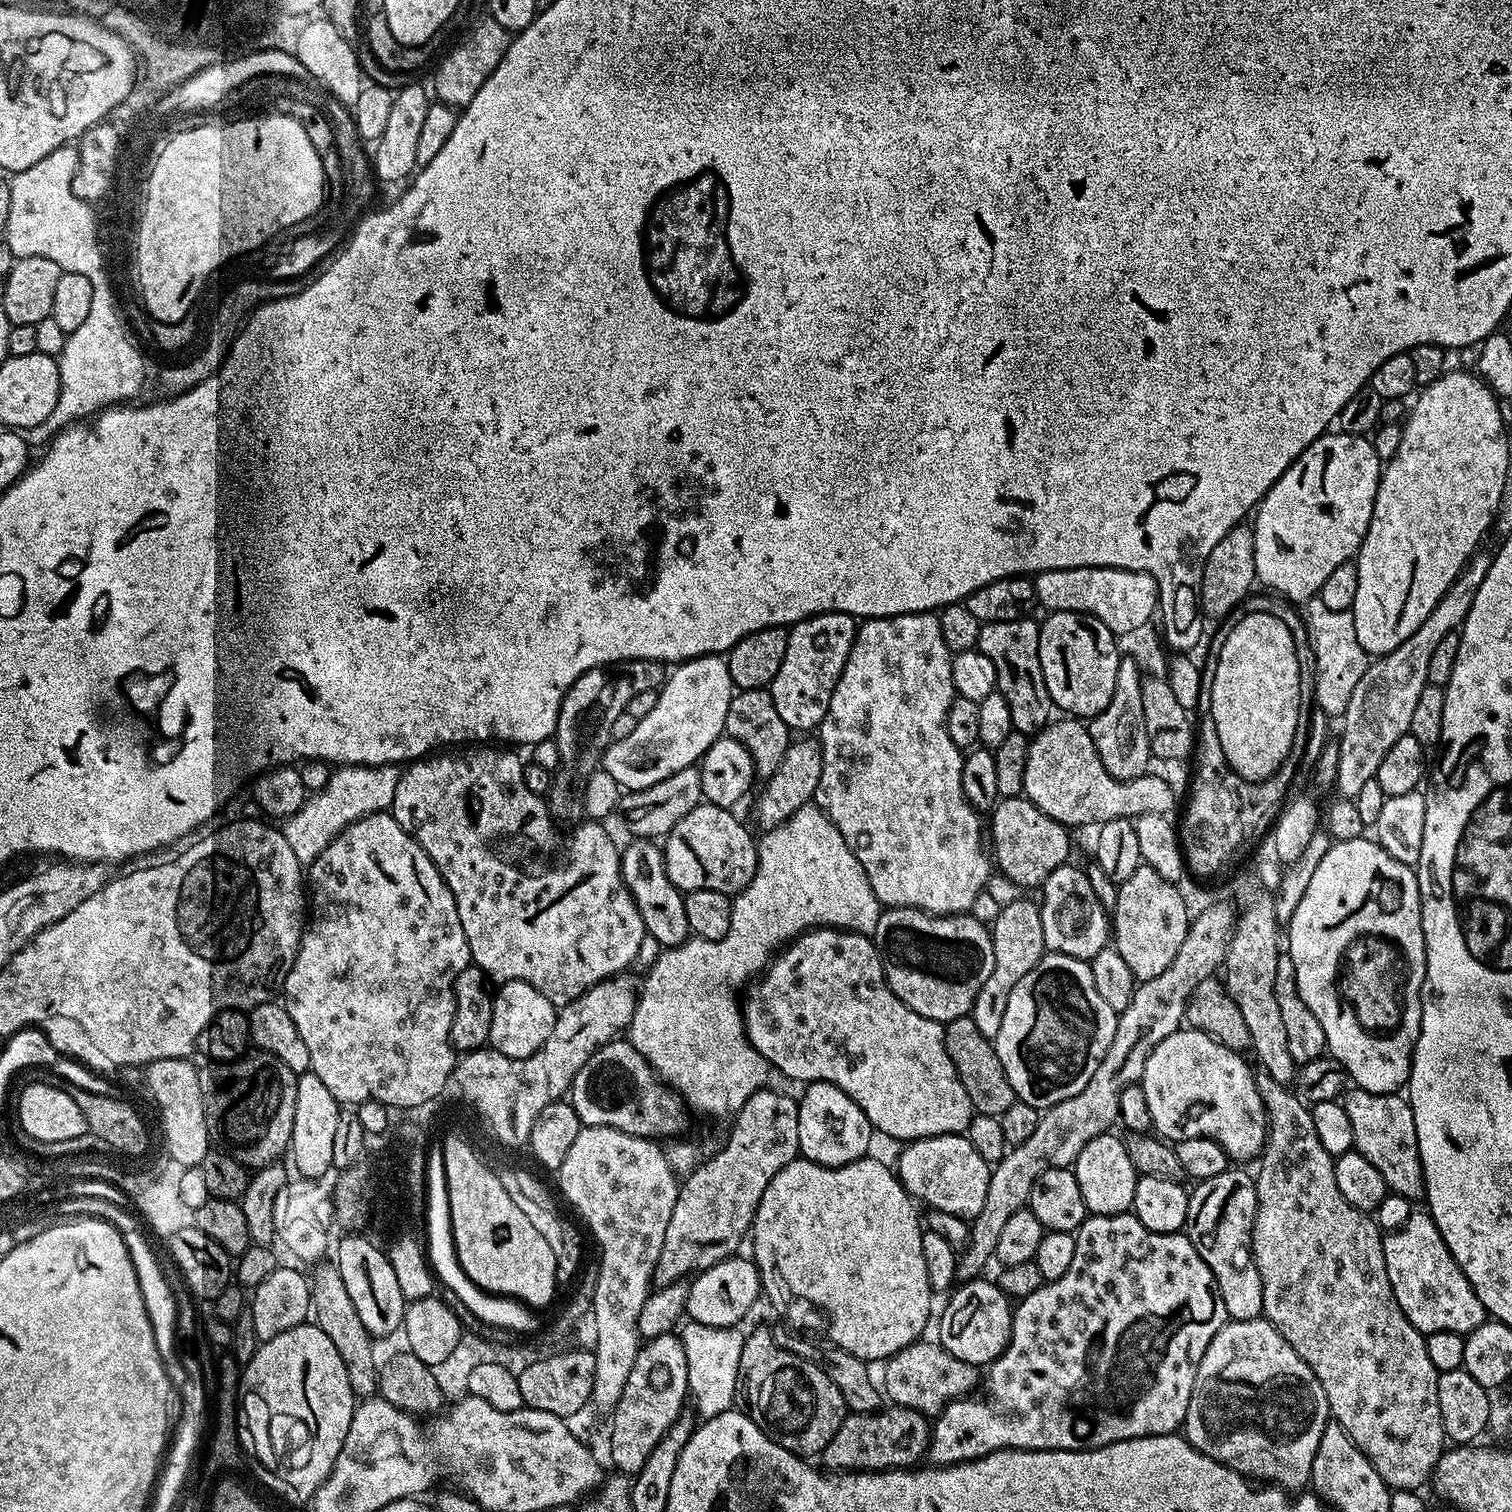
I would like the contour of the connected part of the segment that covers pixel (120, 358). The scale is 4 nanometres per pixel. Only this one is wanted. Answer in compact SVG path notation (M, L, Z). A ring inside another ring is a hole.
M96 270L90 277L93 300L89 314L82 326L69 333L63 350L58 357L60 365L60 397L54 414L44 424L31 429L33 441L51 441L52 437L68 425L91 418L98 412L111 409L111 404L120 404L140 392L144 384L144 368L140 364L128 364L136 348L128 337L128 328L120 306L112 306L112 296L104 278L104 272Z

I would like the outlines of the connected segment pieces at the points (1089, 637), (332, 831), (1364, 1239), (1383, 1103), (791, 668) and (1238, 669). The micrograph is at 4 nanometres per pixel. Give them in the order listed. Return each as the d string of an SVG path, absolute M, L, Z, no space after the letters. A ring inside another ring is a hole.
M1050 612L1040 625L1038 658L1042 662L1042 678L1046 678L1046 690L1053 705L1064 711L1061 713L1072 718L1091 718L1110 706L1122 655L1116 640L1117 633L1110 631L1097 616L1081 612Z
M394 764L339 765L330 774L330 782L326 782L322 790L311 793L304 805L283 821L282 831L290 850L294 850L294 858L298 858L301 866L312 864L346 826L375 812L389 811L400 773L401 769Z
M1260 1070L1255 1073L1258 1094L1264 1103L1264 1110L1268 1114L1268 1139L1264 1145L1262 1159L1259 1161L1260 1173L1255 1173L1256 1193L1258 1194L1258 1210L1252 1227L1252 1260L1256 1264L1258 1274L1262 1278L1262 1306L1263 1319L1269 1320L1298 1350L1298 1358L1314 1370L1318 1382L1322 1382L1322 1390L1326 1390L1326 1402L1331 1419L1346 1430L1346 1434L1370 1458L1374 1470L1382 1474L1382 1478L1393 1490L1420 1490L1423 1484L1427 1485L1432 1478L1436 1463L1446 1450L1446 1437L1442 1426L1442 1410L1438 1407L1438 1378L1441 1372L1435 1368L1427 1353L1425 1333L1419 1332L1402 1314L1402 1306L1398 1306L1398 1298L1394 1298L1394 1290L1390 1286L1390 1274L1386 1274L1386 1258L1384 1257L1384 1236L1378 1225L1372 1221L1373 1217L1367 1212L1358 1210L1342 1198L1342 1190L1338 1190L1338 1182L1334 1178L1334 1157L1318 1142L1318 1133L1314 1127L1311 1107L1301 1100L1299 1095L1289 1085L1274 1082L1268 1073Z
M1352 1086L1345 1091L1342 1103L1354 1130L1355 1151L1378 1166L1378 1174L1382 1174L1389 1193L1397 1192L1408 1200L1423 1201L1424 1171L1418 1150L1418 1130L1414 1130L1414 1114L1407 1099L1400 1094L1374 1094Z
M823 612L821 616L811 616L800 620L787 629L788 641L786 652L783 655L782 666L774 676L770 685L770 691L774 698L774 706L778 709L778 718L786 722L789 730L798 731L800 734L808 734L811 728L819 729L829 719L830 709L834 704L840 686L840 675L846 666L846 658L852 649L852 643L856 637L858 620L855 616L847 616L844 612Z
M1251 612L1242 618L1242 622L1238 622L1238 626L1234 626L1234 631L1230 634L1230 638L1226 638L1226 643L1221 652L1218 652L1218 670L1214 670L1214 682L1207 685L1206 711L1214 718L1214 726L1218 730L1218 742L1222 742L1222 754L1226 754L1226 762L1235 770L1238 775L1249 782L1263 782L1269 780L1275 772L1281 768L1285 760L1293 755L1292 744L1297 743L1296 727L1302 719L1300 714L1300 681L1302 679L1302 661L1298 658L1298 654L1294 650L1294 638L1290 638L1290 630L1286 627L1286 622L1282 622L1282 618L1274 612Z

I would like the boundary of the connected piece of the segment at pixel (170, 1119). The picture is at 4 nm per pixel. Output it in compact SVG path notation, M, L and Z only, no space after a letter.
M162 1058L143 1069L144 1080L148 1083L148 1092L153 1096L155 1107L161 1108L164 1114L164 1128L167 1128L168 1146L177 1160L183 1160L189 1168L201 1165L204 1156L210 1151L210 1137L204 1107L202 1106L202 1086L200 1085L200 1068L192 1065L191 1059Z

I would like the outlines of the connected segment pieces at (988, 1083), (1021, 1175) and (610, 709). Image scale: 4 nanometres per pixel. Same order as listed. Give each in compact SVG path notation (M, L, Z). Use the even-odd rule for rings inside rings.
M971 1015L959 1016L944 1025L944 1041L946 1054L950 1062L954 1062L954 1070L966 1086L966 1094L970 1098L973 1109L981 1116L1001 1116L1017 1099L1010 1086L1010 1078L1006 1078L1006 1070L1002 1070L1002 1062L998 1062L998 1054L993 1041L988 1040L974 1026Z
M1214 902L1202 914L1192 916L1186 939L1178 954L1158 978L1141 980L1135 985L1132 1000L1116 1018L1114 1042L1106 1050L1106 1058L1094 1070L1094 1078L1074 1098L1058 1102L1052 1108L1043 1109L1038 1127L1026 1142L1009 1147L1008 1153L992 1168L990 1186L986 1186L986 1203L982 1211L970 1222L968 1246L959 1253L956 1261L957 1281L974 1280L988 1263L993 1263L998 1250L998 1238L1009 1220L1010 1214L1018 1214L1028 1203L1030 1190L1038 1182L1038 1174L1055 1168L1072 1168L1082 1146L1095 1136L1105 1135L1108 1128L1120 1119L1120 1095L1126 1086L1140 1084L1146 1070L1146 1058L1170 1034L1185 1023L1188 999L1198 982L1211 980L1221 971L1226 954L1230 950L1232 929L1236 927L1238 912L1228 904Z
M622 660L618 664L610 664L603 668L595 668L590 670L586 674L582 674L582 678L578 678L574 682L574 686L568 688L568 693L564 696L564 701L560 707L560 713L556 719L556 735L554 737L558 750L560 751L560 763L562 767L559 769L558 775L553 779L551 788L549 789L546 799L548 802L548 811L552 813L553 817L557 821L563 822L563 820L572 820L571 822L580 822L585 819L584 814L584 779L590 775L590 773L597 771L598 765L601 763L601 753L604 749L613 741L612 738L612 727L614 726L614 721L618 719L618 714L622 714L628 710L628 703L630 698L634 698L636 693L642 690L657 690L661 687L666 679L666 668L661 661L658 660Z

